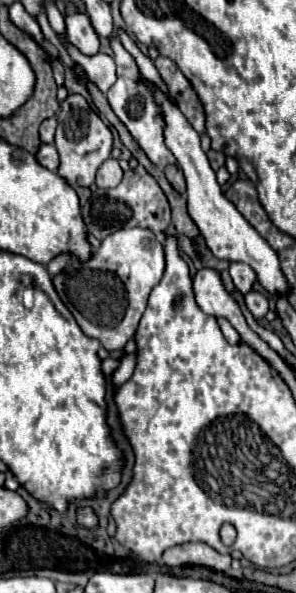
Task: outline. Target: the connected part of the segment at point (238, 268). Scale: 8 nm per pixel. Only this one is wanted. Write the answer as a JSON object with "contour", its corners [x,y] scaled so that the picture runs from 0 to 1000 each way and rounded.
{"contour":[[[787,440],[787,444],[774,447],[774,464],[780,464],[794,484],[801,484],[821,497],[848,491],[848,484],[855,484],[855,477],[861,477],[861,470],[868,470],[861,460],[855,460],[855,454],[848,454],[841,447],[821,447],[821,444],[801,444],[801,440]]]}

